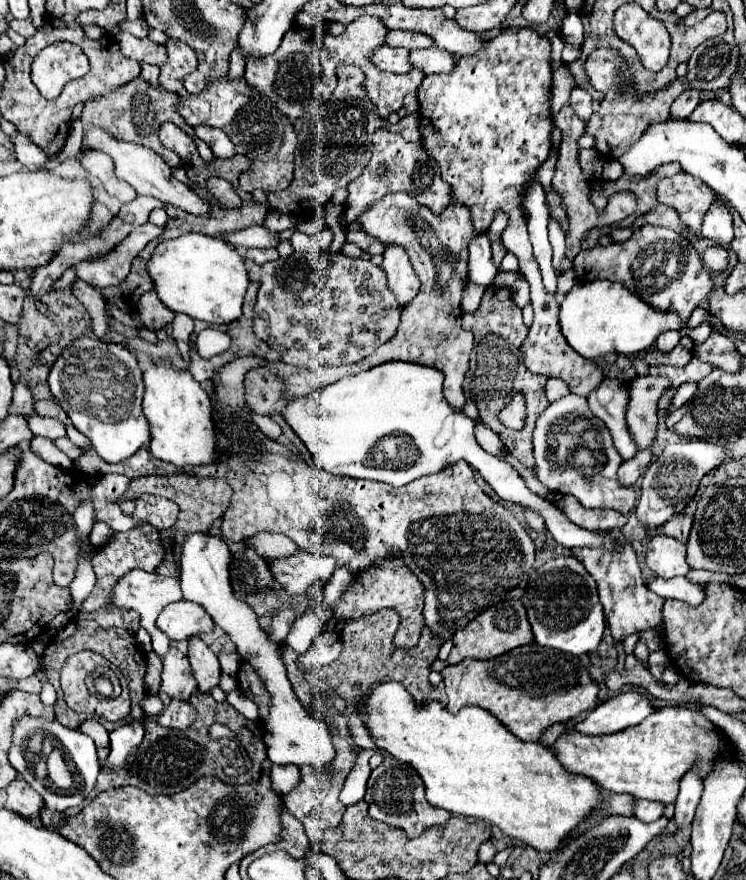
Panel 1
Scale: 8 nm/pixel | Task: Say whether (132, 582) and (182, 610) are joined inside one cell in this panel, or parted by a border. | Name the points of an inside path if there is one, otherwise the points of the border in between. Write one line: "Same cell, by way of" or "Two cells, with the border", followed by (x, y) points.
Two cells, with the border (174, 643), (161, 630), (158, 630), (156, 620), (165, 605), (184, 600)

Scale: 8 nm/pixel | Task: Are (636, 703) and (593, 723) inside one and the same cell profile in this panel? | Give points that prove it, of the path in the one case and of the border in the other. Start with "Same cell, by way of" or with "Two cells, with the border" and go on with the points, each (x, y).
Same cell, by way of (614, 715)

